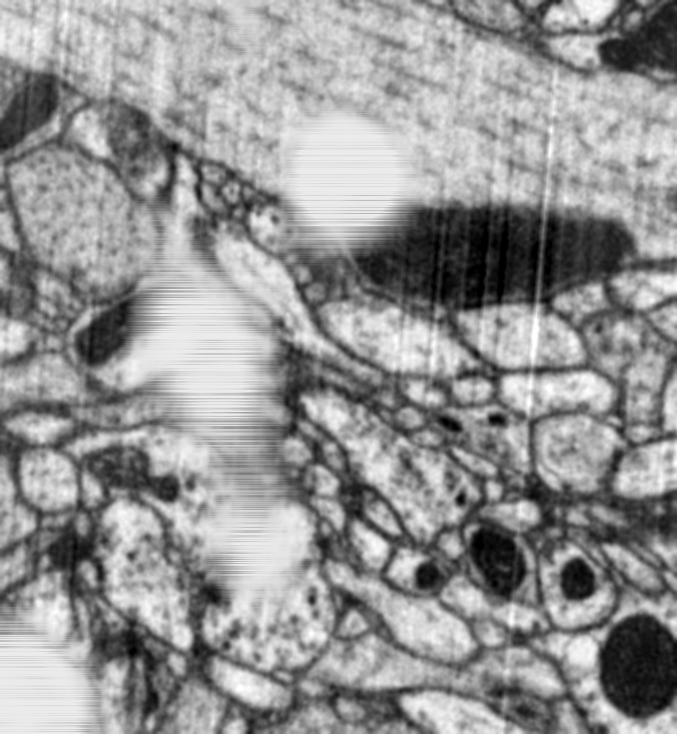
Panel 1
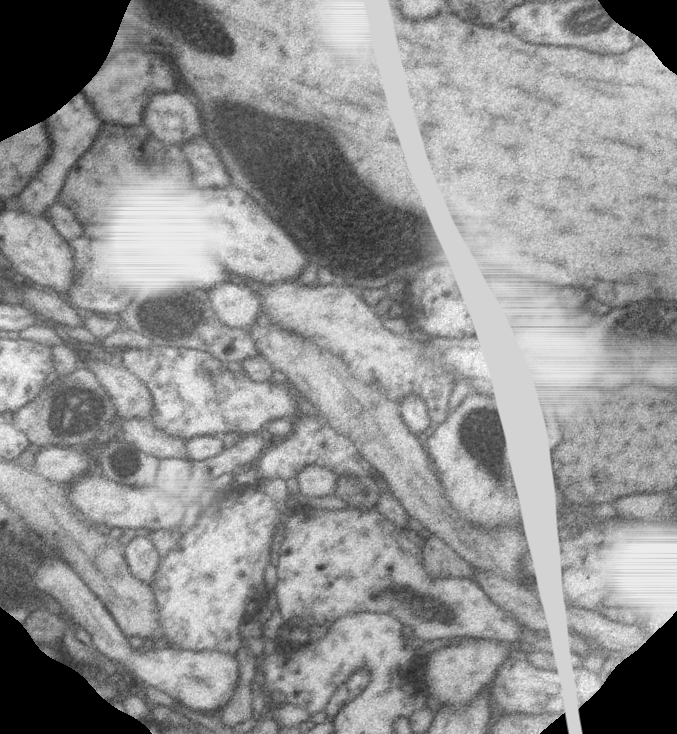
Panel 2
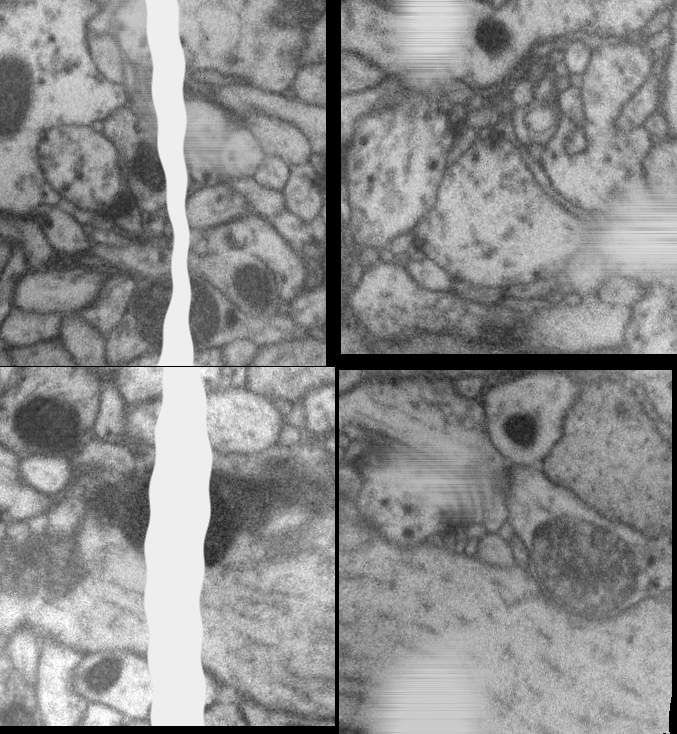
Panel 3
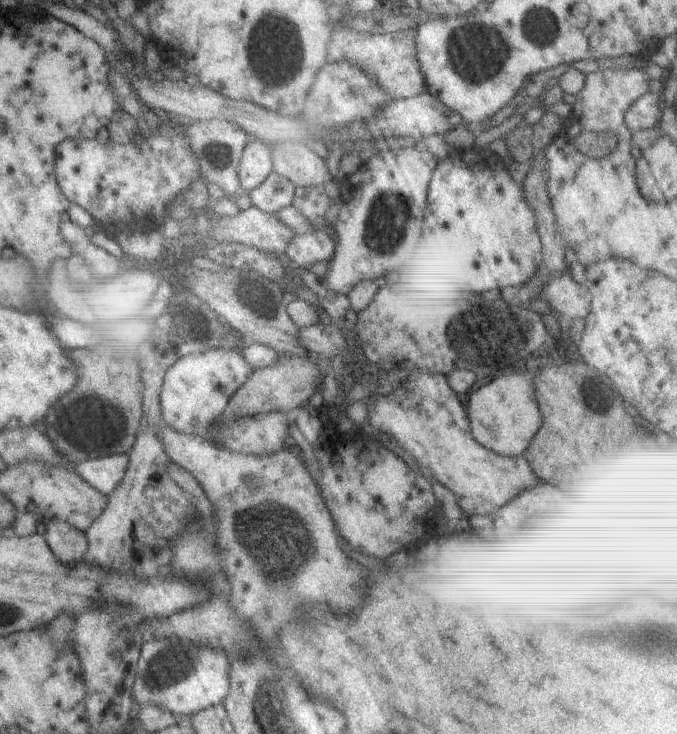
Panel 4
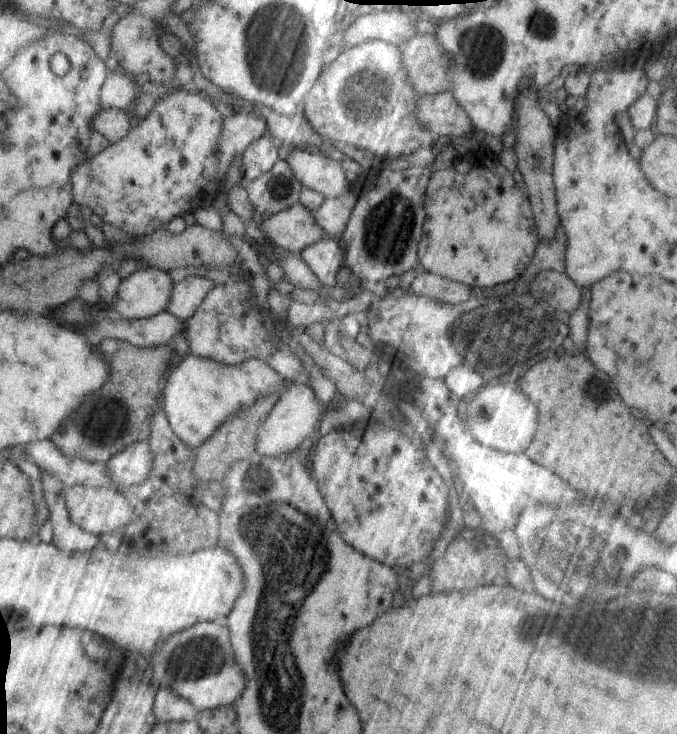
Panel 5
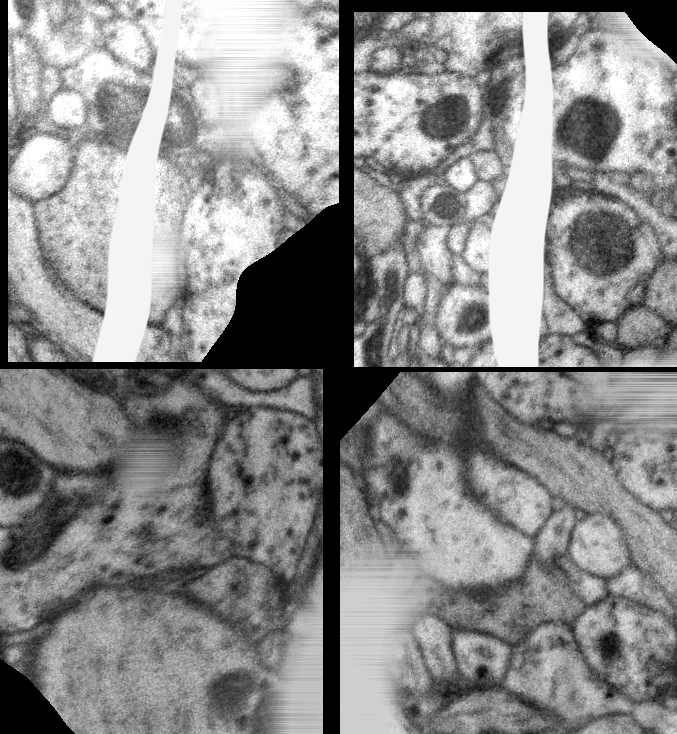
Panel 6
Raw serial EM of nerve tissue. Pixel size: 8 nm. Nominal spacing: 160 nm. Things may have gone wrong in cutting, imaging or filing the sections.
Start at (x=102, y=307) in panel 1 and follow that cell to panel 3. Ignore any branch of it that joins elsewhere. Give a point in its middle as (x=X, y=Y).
(x=524, y=415)

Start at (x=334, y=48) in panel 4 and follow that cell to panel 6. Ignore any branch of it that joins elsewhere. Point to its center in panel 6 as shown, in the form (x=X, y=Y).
(x=669, y=292)

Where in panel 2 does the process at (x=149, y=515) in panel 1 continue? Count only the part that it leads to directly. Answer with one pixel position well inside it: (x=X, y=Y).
(x=308, y=673)

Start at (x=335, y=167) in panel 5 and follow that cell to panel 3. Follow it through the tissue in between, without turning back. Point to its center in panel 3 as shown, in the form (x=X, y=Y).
(x=278, y=138)

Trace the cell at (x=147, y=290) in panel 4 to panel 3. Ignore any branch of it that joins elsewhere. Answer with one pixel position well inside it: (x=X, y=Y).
(x=59, y=291)

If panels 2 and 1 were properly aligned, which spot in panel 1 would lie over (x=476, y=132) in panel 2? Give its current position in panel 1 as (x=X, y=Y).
(x=405, y=113)

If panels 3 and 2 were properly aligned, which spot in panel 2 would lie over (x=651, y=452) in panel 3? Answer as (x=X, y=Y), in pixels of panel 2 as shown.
(x=631, y=481)

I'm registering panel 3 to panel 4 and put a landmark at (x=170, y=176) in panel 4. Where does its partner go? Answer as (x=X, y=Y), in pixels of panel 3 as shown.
(x=152, y=165)

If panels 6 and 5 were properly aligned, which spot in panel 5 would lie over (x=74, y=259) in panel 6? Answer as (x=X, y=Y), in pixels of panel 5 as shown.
(x=608, y=463)

